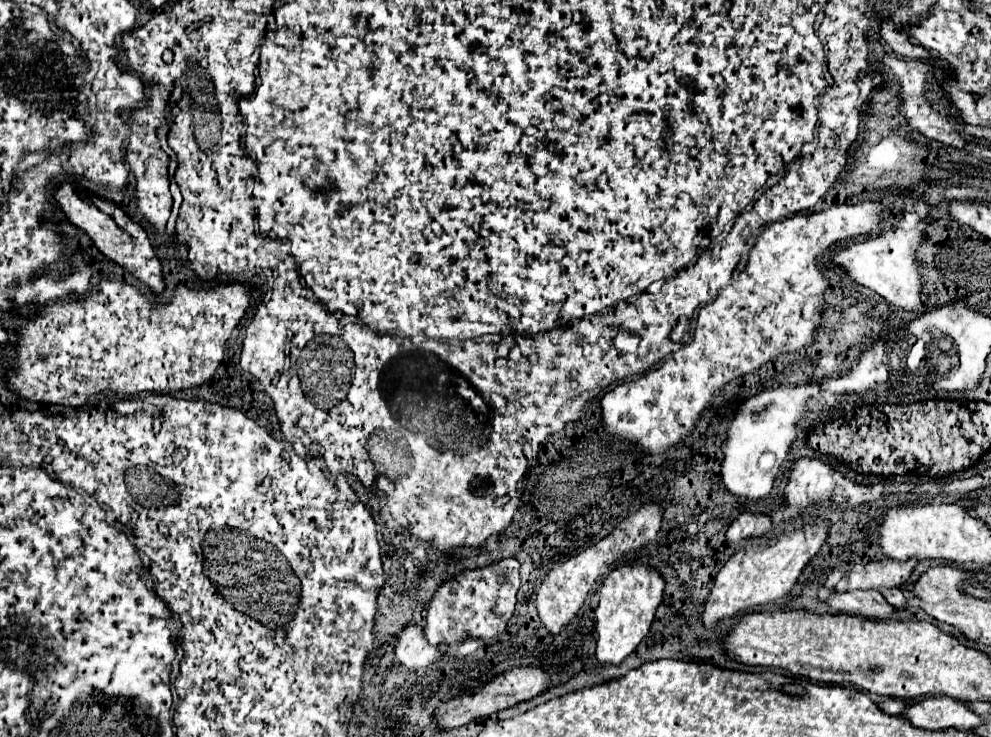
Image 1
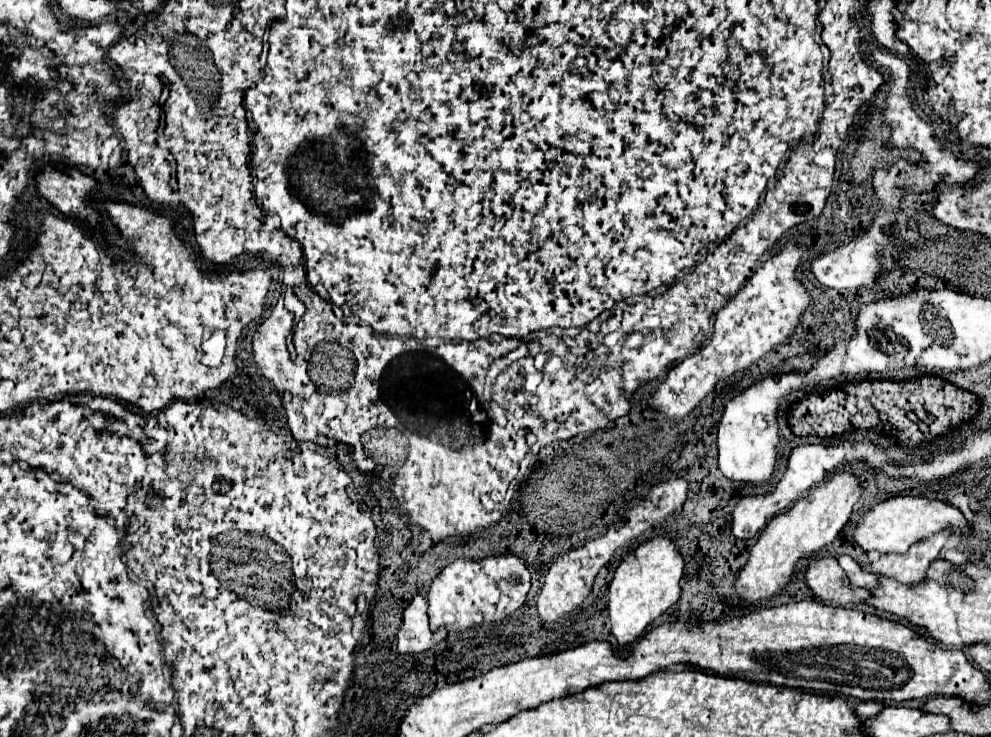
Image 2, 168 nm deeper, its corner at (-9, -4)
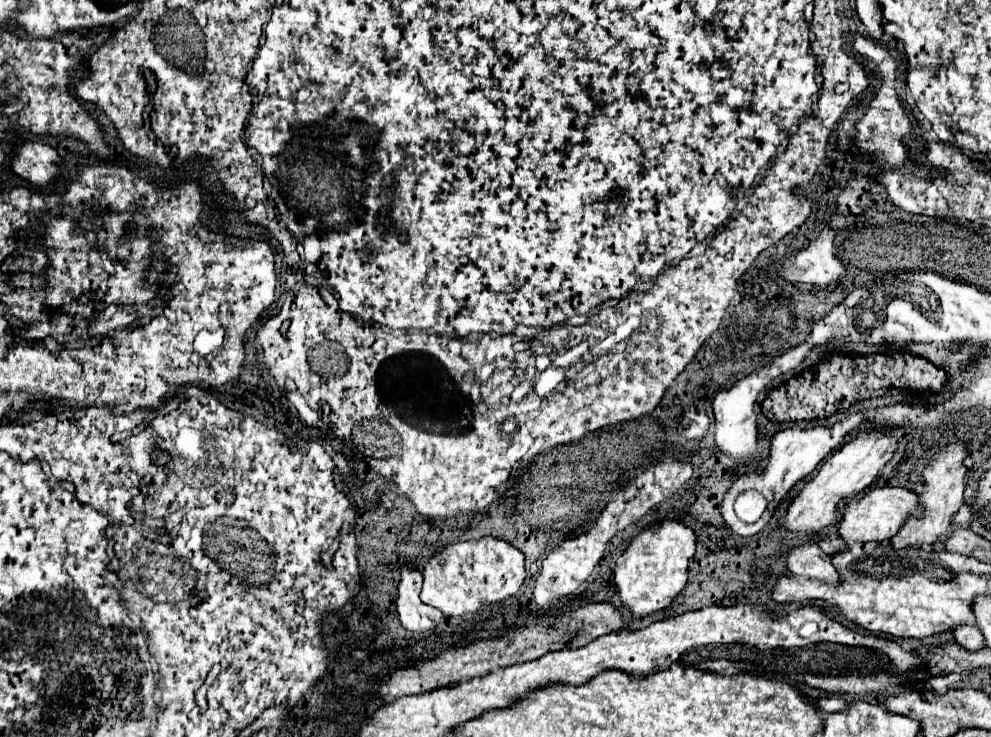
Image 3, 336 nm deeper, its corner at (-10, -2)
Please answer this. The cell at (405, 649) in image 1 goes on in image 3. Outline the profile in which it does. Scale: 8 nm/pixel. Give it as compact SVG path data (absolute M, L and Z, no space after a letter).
M403 568L401 584L399 584L399 598L397 598L397 612L399 612L399 620L403 628L409 632L429 632L432 629L430 625L436 628L440 620L444 619L439 609L424 604L419 598L421 584L423 584L421 572Z

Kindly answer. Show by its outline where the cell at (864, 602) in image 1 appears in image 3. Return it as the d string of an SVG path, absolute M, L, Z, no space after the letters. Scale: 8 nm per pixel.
M805 544L791 550L787 556L787 568L797 576L805 576L833 586L841 584L839 572L831 564L831 556L827 556L817 544Z

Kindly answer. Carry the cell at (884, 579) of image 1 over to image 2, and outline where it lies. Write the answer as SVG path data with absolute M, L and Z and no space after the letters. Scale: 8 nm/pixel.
M950 530L932 534L922 542L914 542L906 554L882 554L878 562L870 564L870 572L876 576L888 576L902 584L918 584L924 580L928 566L938 558Z

